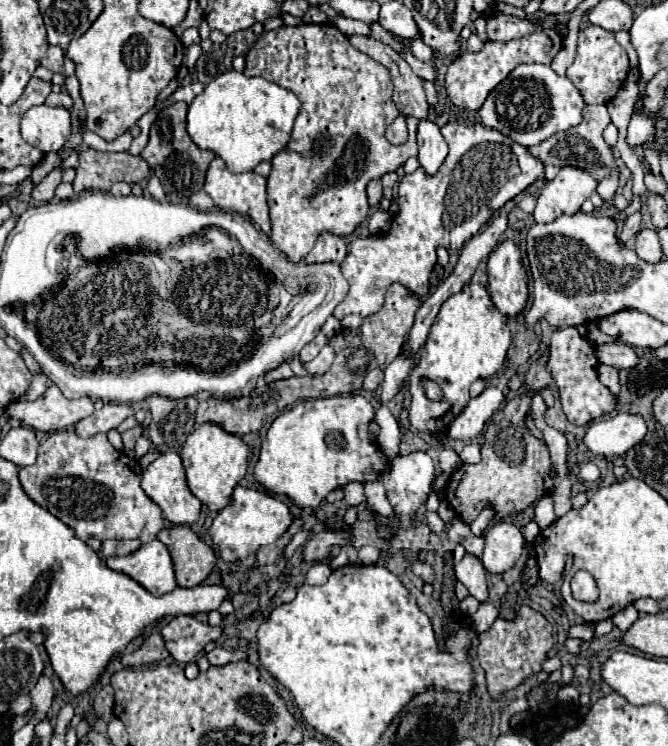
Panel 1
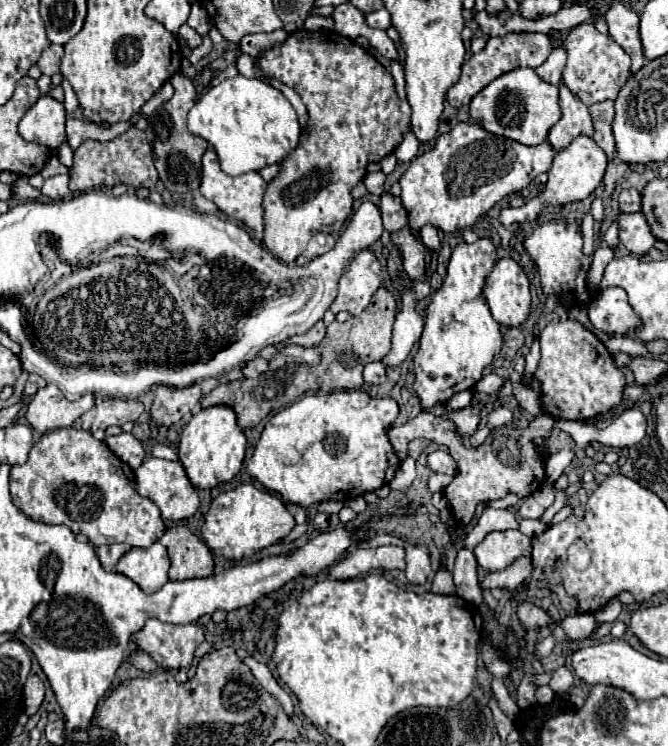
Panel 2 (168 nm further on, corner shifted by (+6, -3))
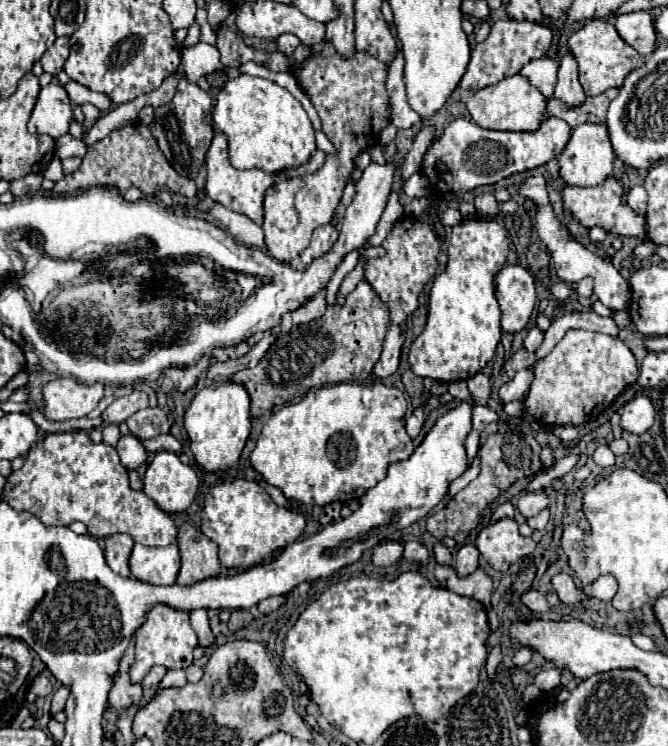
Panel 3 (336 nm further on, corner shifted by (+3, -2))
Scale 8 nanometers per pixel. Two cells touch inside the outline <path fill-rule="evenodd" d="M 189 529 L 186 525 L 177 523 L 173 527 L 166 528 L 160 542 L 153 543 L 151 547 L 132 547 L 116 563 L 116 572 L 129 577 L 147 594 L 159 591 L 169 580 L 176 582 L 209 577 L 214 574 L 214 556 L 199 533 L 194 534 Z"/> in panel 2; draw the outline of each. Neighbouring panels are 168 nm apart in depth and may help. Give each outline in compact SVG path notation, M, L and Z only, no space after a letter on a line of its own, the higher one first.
M182 523L166 528L160 543L168 549L171 567L168 579L185 581L214 574L213 555L199 533L192 533Z
M158 542L146 548L132 547L119 559L115 569L150 594L162 589L163 584L170 580L170 567L168 549Z

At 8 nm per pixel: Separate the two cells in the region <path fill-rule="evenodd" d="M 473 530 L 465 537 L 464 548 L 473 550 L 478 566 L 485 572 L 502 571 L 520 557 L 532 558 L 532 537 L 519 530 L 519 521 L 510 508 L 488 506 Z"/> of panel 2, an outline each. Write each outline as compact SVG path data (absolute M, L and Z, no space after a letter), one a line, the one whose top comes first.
M488 506L484 509L473 530L465 537L464 548L475 549L492 531L518 529L519 521L510 508Z
M519 528L492 531L472 550L485 572L502 571L520 557L532 558L532 537Z

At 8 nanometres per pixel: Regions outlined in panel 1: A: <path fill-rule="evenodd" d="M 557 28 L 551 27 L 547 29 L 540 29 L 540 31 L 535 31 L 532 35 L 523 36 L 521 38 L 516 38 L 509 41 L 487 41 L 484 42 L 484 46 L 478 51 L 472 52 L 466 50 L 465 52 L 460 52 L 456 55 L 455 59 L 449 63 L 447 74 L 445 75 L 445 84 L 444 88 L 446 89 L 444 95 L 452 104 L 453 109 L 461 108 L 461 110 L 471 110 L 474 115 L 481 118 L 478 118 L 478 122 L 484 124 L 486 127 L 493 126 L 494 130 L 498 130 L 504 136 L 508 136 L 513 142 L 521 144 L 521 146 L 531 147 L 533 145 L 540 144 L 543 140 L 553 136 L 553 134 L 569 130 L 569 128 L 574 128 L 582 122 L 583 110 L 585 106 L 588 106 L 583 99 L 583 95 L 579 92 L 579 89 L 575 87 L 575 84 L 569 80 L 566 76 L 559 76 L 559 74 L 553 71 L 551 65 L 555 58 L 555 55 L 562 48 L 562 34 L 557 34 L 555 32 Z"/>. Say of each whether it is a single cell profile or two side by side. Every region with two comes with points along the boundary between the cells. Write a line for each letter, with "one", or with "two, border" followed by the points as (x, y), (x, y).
A: two, border (549, 65), (545, 63), (520, 63), (517, 65), (486, 96), (477, 110), (477, 114)

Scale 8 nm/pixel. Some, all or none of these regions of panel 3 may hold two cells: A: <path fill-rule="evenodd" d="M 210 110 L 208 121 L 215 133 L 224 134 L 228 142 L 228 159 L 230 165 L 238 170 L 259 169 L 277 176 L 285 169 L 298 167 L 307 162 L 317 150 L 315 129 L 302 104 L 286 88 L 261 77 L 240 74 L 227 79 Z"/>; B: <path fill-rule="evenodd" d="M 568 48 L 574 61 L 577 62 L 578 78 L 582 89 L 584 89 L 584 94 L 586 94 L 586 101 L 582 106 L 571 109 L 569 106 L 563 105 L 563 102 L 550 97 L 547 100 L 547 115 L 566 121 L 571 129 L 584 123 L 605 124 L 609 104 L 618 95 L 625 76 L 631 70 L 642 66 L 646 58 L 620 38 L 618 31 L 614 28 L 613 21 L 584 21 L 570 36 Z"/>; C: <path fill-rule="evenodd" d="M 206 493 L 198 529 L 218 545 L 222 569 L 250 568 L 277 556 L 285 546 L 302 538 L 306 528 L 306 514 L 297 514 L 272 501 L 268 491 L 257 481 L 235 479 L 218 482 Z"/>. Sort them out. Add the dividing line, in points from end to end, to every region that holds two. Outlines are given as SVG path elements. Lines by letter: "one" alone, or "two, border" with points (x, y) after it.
A: one
B: two, border (618, 89), (615, 87), (608, 88), (598, 95), (588, 95), (586, 97)
C: one

